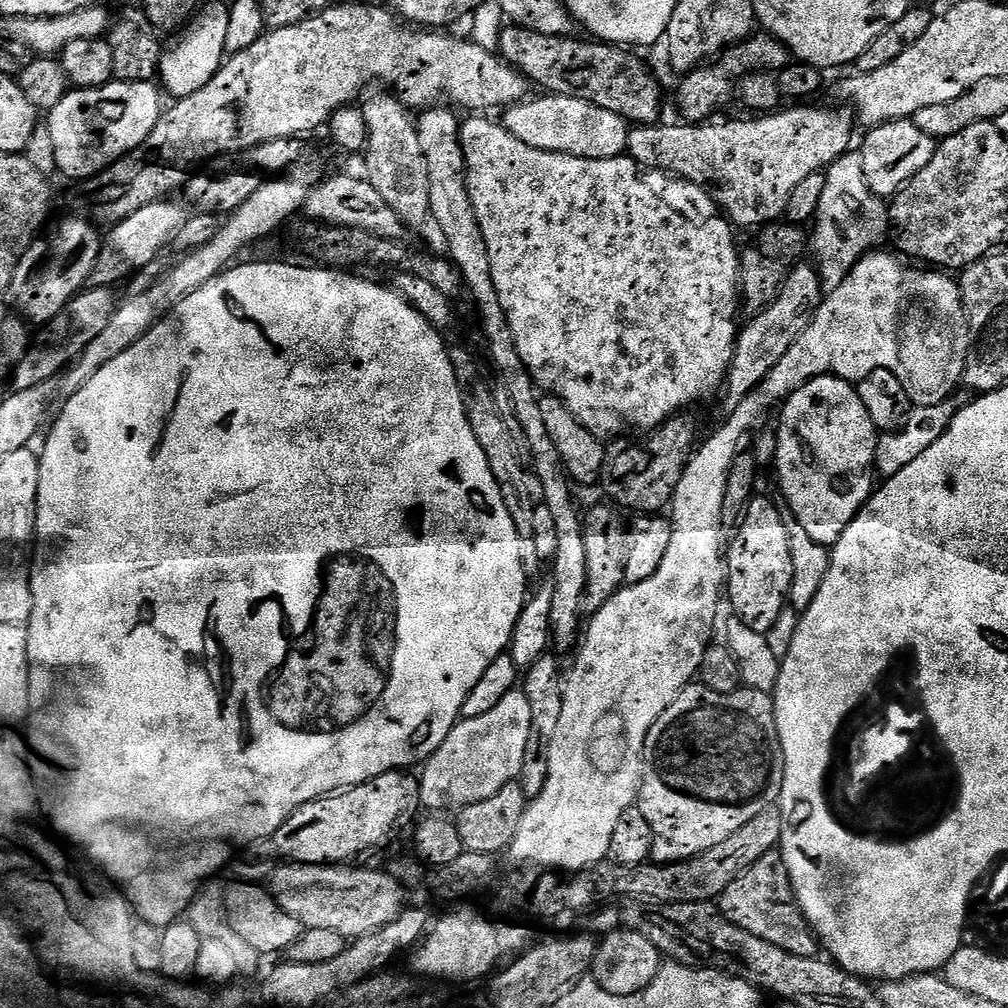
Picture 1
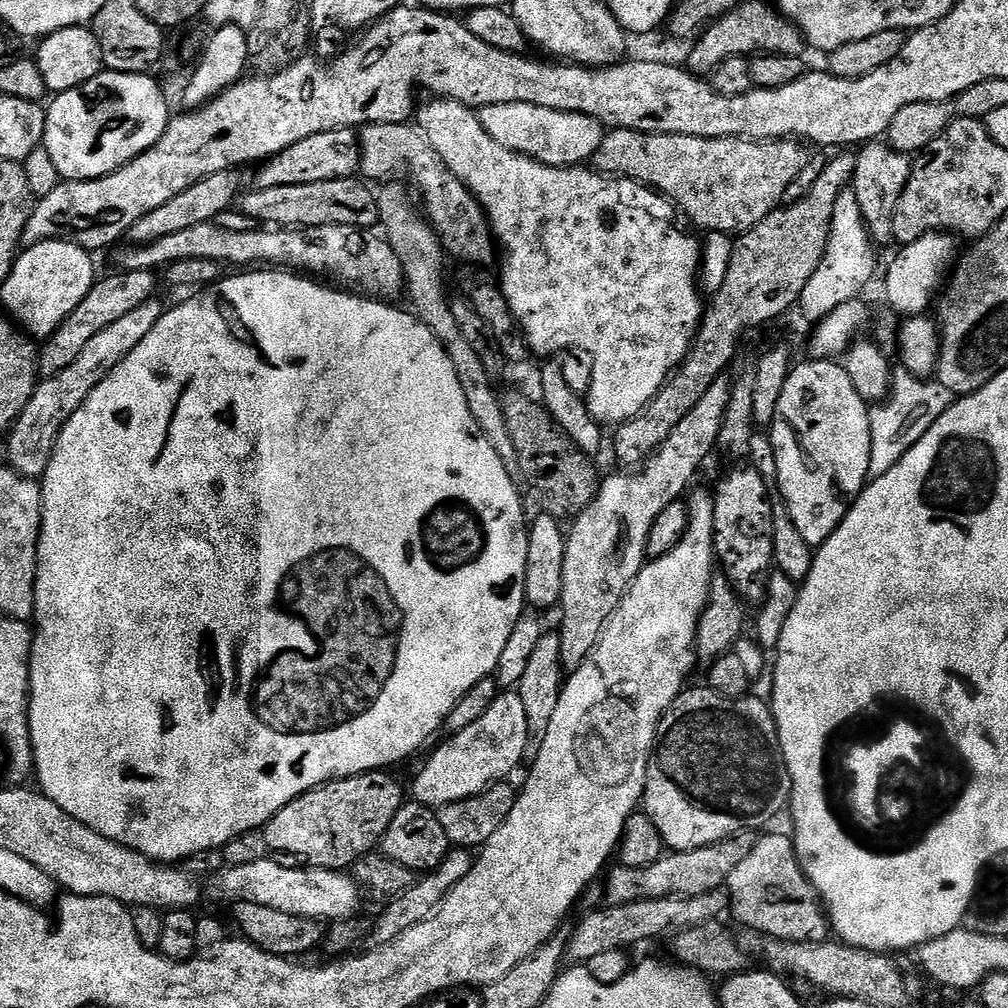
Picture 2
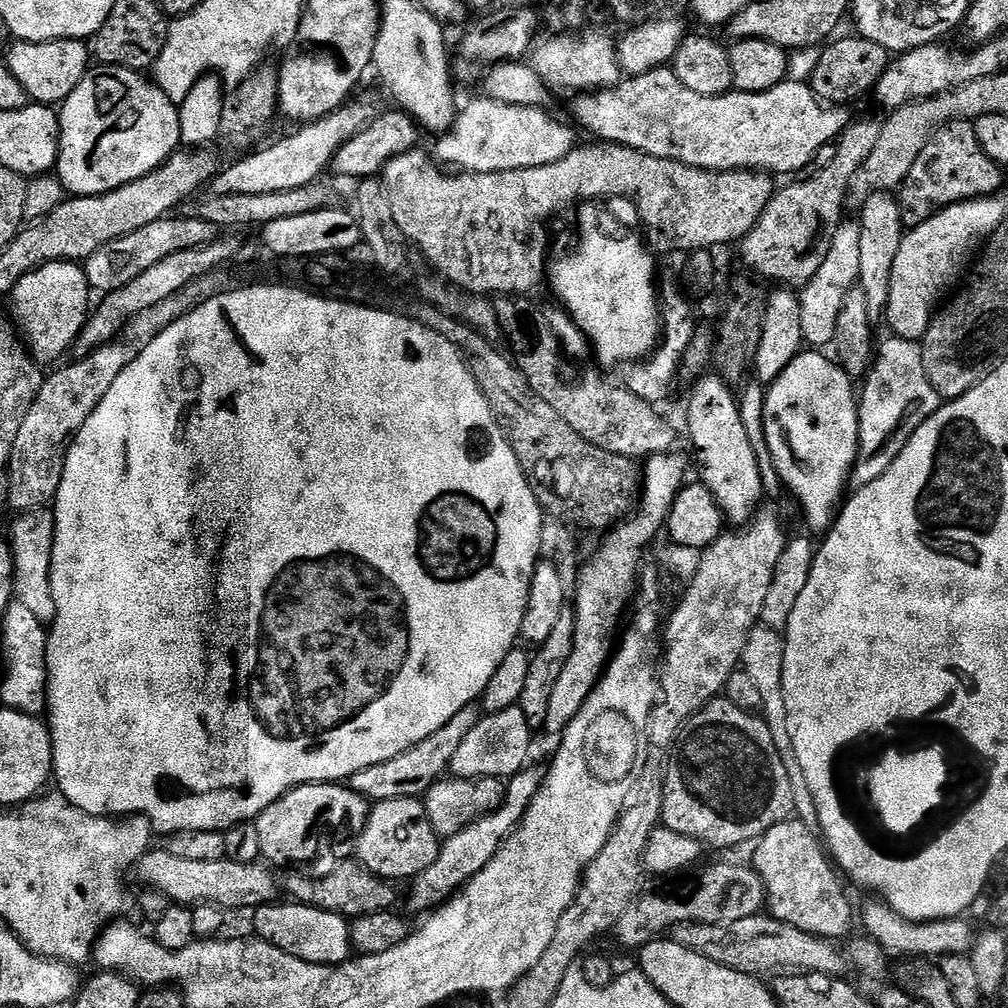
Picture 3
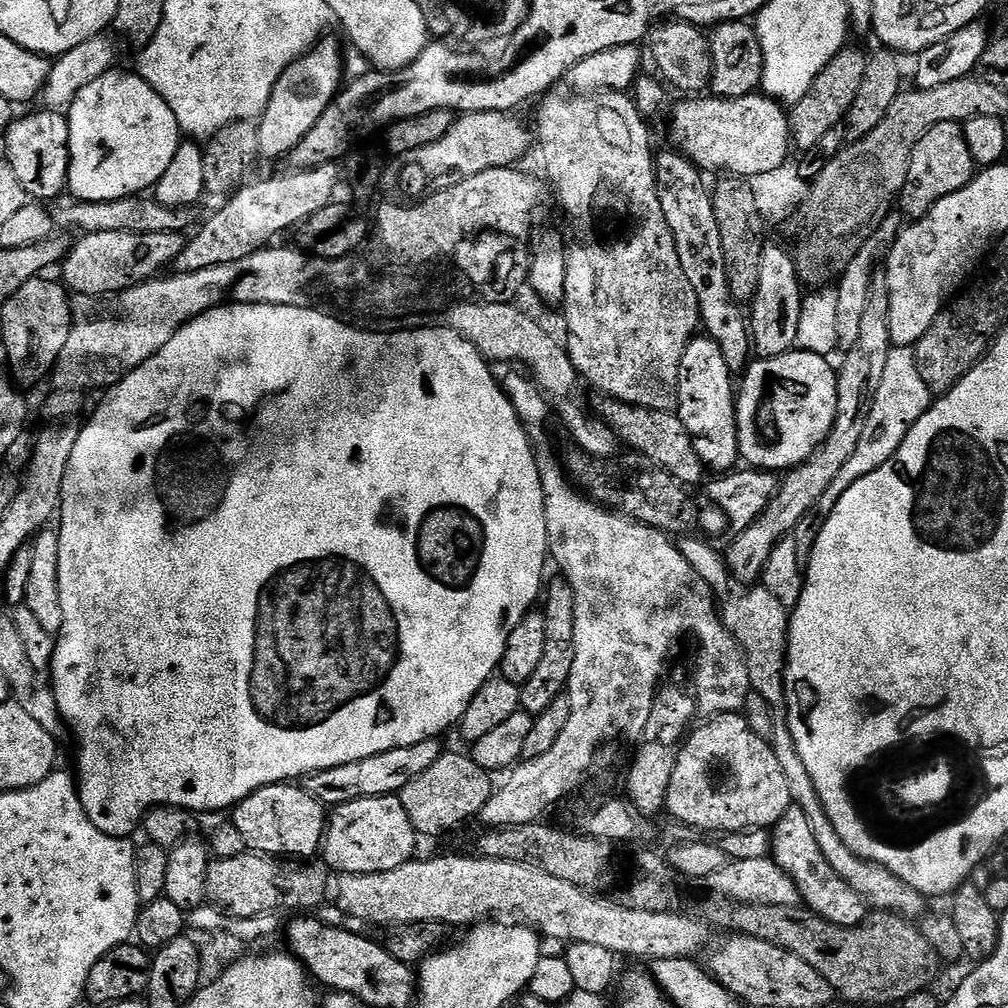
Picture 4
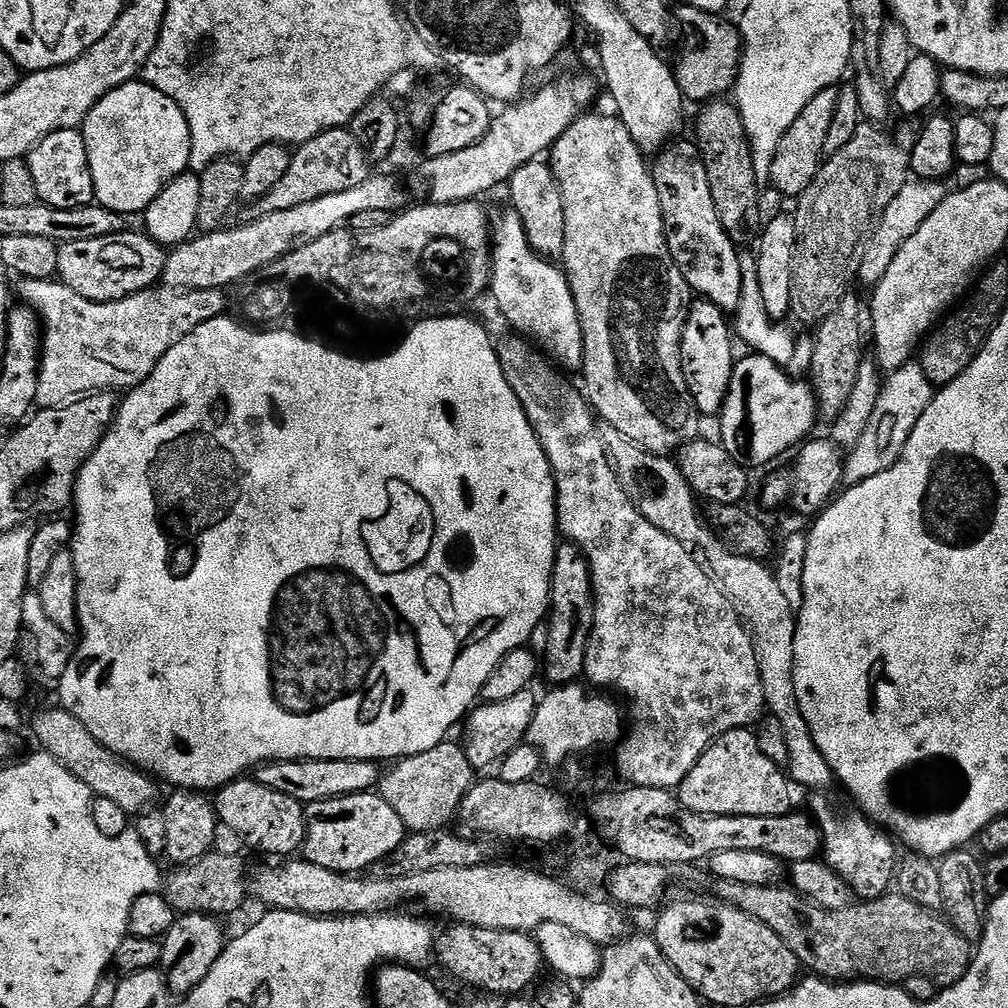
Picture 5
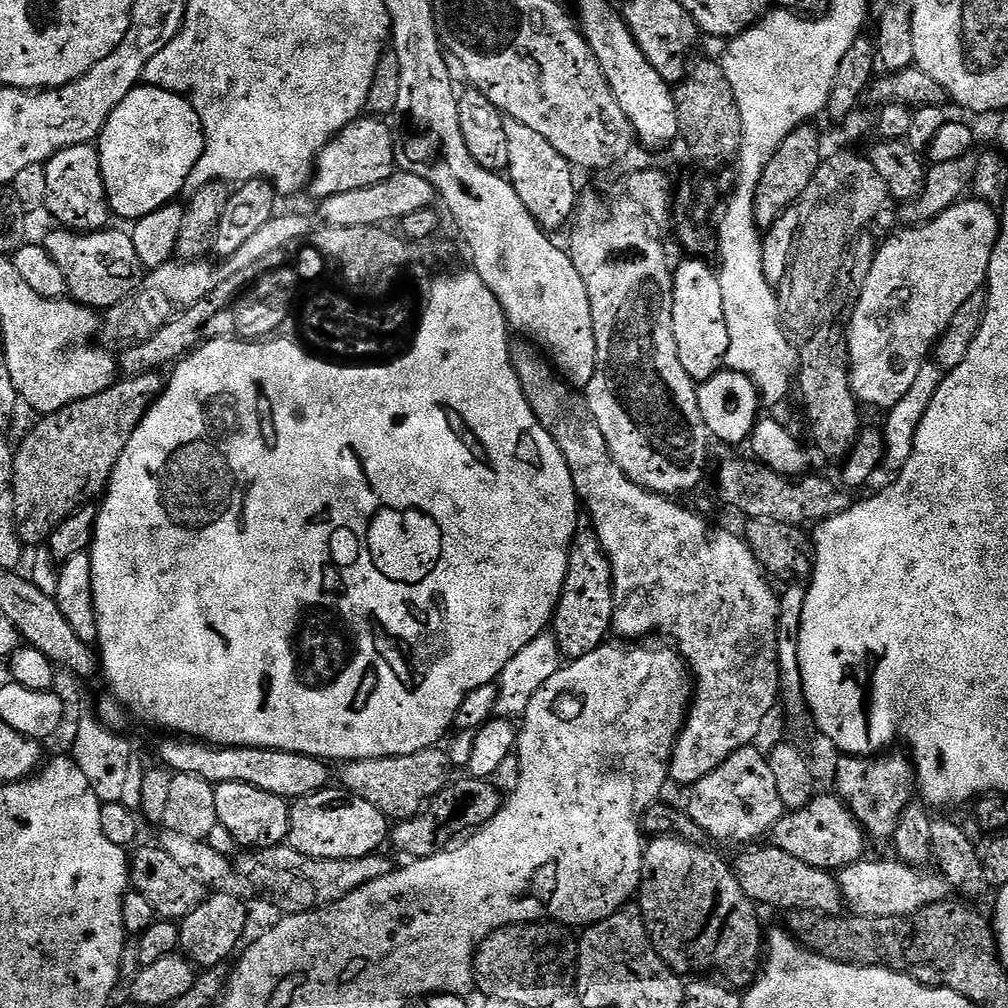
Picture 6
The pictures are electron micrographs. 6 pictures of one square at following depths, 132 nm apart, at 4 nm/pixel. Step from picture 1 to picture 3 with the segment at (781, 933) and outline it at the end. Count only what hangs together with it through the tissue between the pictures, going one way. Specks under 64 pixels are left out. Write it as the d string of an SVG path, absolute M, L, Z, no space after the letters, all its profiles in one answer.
M789 818L778 822L769 832L764 833L755 848L754 867L764 883L767 915L786 922L798 930L809 932L812 936L819 936L822 940L840 942L838 940L851 930L852 920L854 924L854 904L852 908L847 894L844 893L843 886L840 885L841 877L838 875L821 837L817 833L811 832L804 825L803 820Z

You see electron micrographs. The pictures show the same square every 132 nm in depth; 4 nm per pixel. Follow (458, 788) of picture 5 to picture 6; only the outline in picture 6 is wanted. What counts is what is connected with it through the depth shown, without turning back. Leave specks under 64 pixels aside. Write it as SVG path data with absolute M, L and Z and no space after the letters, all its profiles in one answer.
M433 746L405 756L384 756L381 760L350 760L339 765L339 783L344 791L358 794L358 798L366 798L370 806L379 806L389 821L409 820L423 812L425 804L450 783L450 756L442 749L443 747Z

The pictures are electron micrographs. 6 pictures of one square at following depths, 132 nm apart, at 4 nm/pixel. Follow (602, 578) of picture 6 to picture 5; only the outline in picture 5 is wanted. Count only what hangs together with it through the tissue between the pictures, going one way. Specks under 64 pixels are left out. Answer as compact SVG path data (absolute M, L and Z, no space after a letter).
M561 543L554 558L552 595L546 617L548 645L542 649L542 672L545 677L548 675L549 685L574 684L584 676L586 650L592 639L595 605L592 567L586 554L577 544Z

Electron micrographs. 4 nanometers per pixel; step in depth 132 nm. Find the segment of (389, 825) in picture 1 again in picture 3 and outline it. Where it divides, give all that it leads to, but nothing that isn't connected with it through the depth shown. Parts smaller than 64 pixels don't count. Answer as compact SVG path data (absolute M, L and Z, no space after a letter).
M343 783L300 784L266 806L266 810L256 817L254 823L261 857L269 865L304 864L331 844L340 844L347 836L359 836L366 826L369 811L369 801Z

